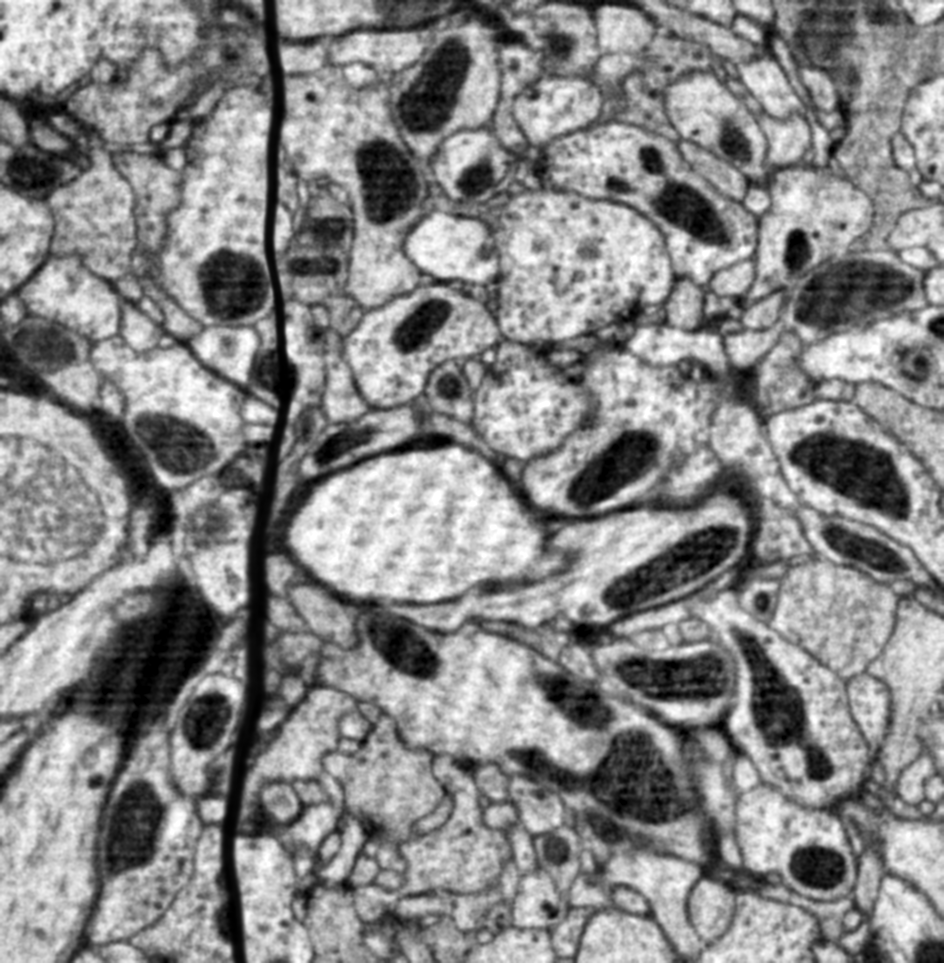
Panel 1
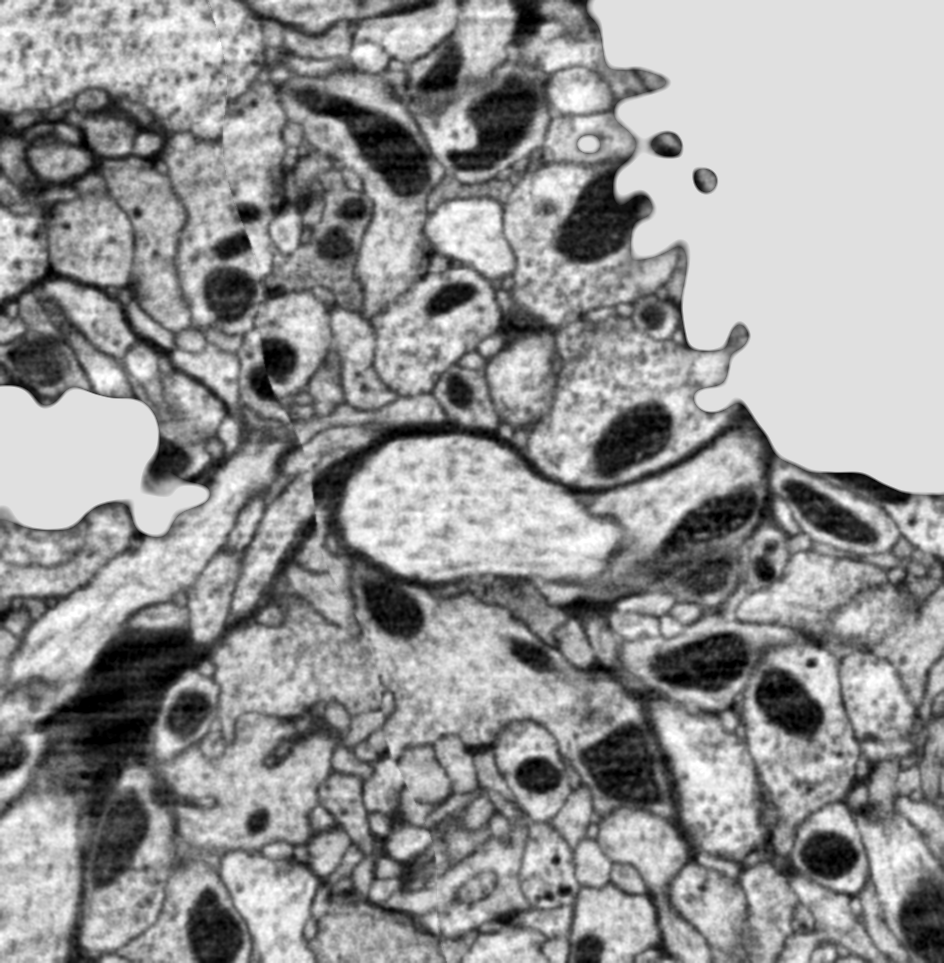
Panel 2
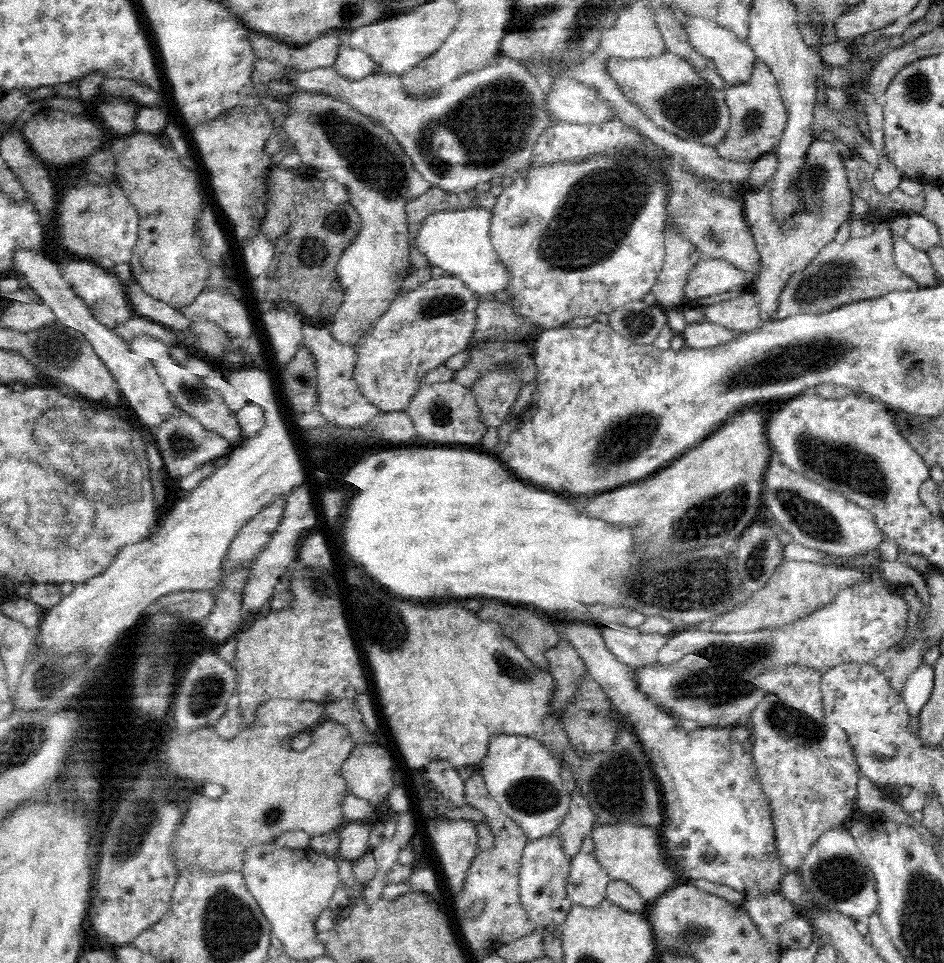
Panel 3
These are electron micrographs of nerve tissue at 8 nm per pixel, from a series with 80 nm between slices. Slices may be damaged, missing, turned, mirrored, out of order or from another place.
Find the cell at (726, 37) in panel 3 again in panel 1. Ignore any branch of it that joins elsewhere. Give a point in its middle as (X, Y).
(764, 77)

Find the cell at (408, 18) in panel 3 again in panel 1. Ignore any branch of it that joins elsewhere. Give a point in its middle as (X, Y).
(385, 51)

